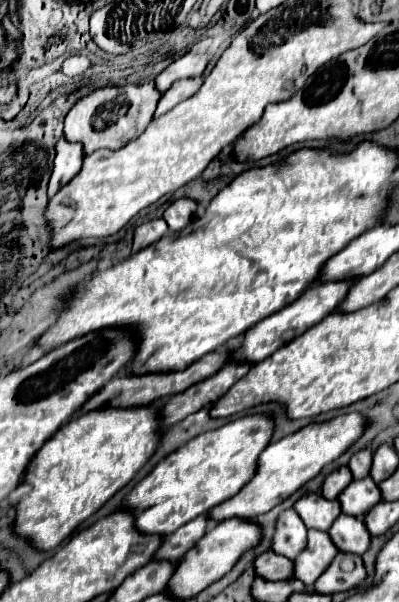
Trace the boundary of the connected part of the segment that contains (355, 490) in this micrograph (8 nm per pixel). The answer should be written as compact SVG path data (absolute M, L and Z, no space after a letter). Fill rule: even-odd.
M367 476L363 480L353 480L351 486L347 486L347 490L343 490L343 494L339 496L339 502L343 512L363 518L375 504L381 502L381 490Z

